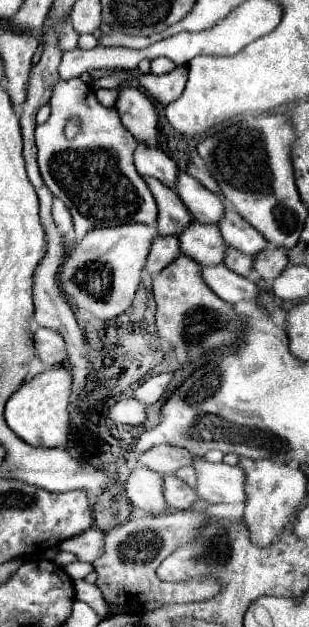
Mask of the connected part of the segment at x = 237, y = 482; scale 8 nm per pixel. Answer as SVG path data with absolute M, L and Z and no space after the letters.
M195 459L197 495L207 503L245 503L245 471L227 463Z

